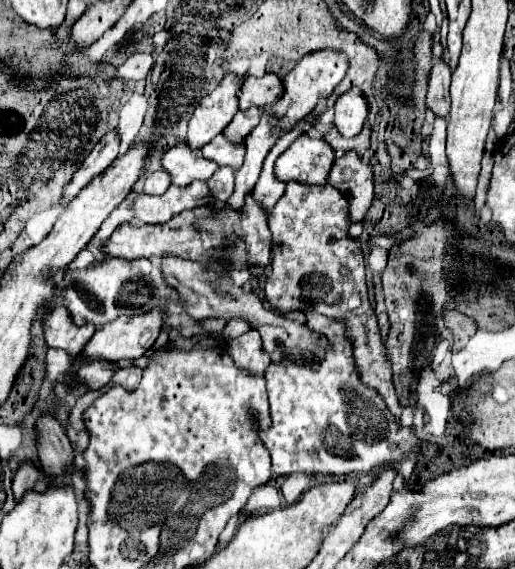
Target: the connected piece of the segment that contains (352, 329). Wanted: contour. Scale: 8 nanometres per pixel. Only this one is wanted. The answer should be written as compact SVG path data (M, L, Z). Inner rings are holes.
M300 181L286 183L286 191L276 203L276 207L270 213L270 231L272 231L272 269L264 285L264 293L268 303L278 309L280 313L288 311L316 311L320 315L326 315L336 321L346 323L346 339L352 343L354 349L354 361L356 371L360 375L360 381L366 387L376 389L392 415L400 417L400 403L394 393L392 385L392 371L388 369L388 361L384 359L384 347L380 339L380 329L376 321L376 313L368 301L368 289L366 289L366 261L364 251L358 247L358 241L350 237L348 225L348 197L338 191L332 185L304 185Z

